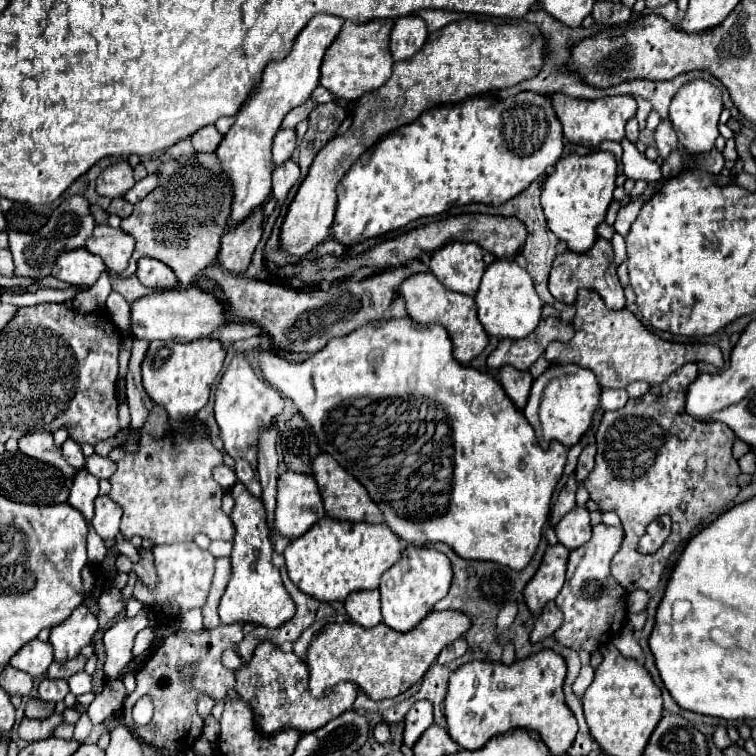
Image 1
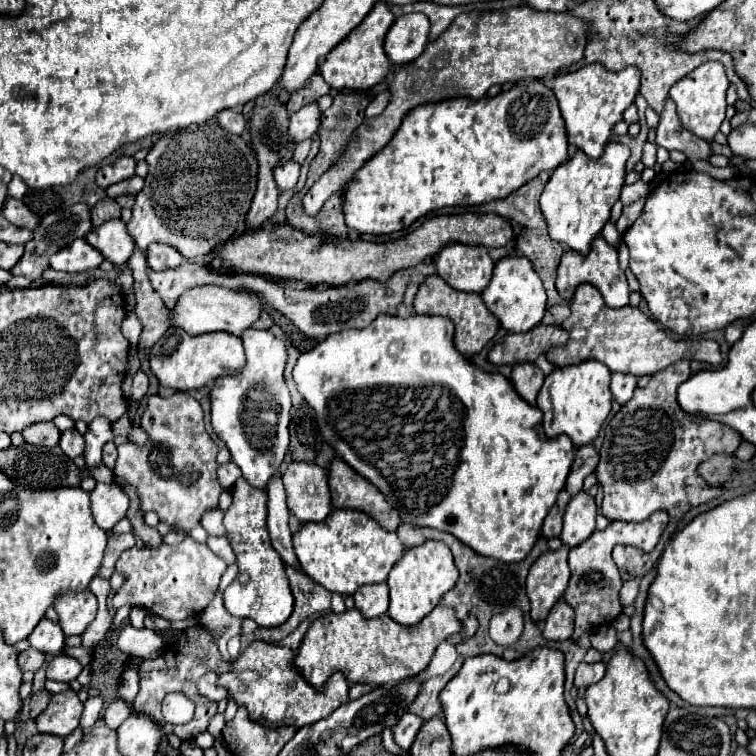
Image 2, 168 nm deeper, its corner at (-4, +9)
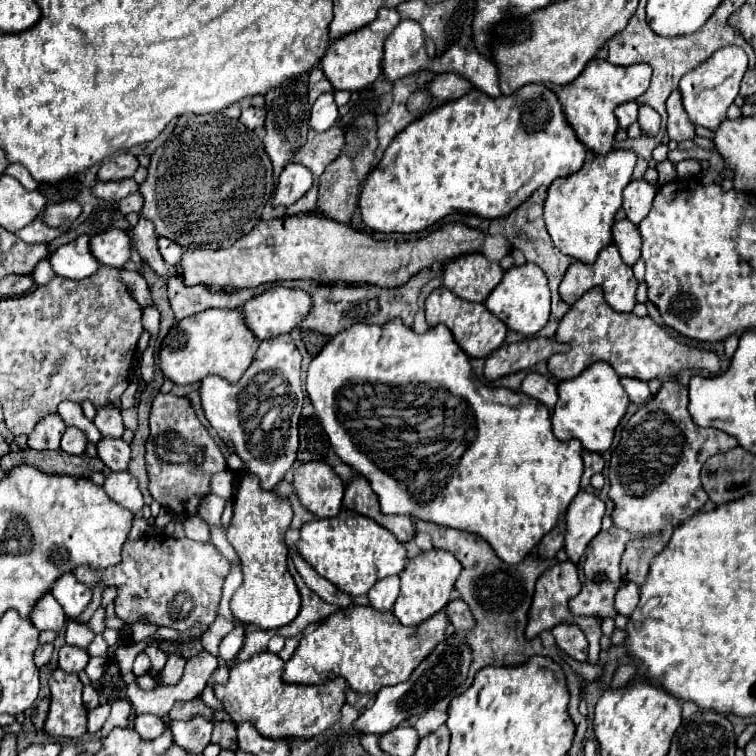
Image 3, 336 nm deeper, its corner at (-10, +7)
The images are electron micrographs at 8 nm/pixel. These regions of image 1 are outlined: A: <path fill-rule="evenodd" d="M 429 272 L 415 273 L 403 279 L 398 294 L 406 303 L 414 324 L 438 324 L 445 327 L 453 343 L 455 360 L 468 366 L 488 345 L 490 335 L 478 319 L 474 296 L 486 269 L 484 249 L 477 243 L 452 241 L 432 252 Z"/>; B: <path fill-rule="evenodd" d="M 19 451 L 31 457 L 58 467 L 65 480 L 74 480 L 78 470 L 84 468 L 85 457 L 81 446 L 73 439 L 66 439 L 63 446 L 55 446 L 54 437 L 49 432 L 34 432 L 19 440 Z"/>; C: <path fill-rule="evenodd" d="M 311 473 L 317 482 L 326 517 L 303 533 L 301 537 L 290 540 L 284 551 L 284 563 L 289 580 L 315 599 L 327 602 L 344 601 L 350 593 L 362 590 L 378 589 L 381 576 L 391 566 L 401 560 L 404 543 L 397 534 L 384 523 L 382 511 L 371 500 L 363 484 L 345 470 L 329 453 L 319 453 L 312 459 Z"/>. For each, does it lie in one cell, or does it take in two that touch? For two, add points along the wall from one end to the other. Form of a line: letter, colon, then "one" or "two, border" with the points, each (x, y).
A: two, border (430, 271), (449, 290), (473, 296)
B: two, border (60, 447), (63, 458), (78, 469)
C: two, border (326, 516), (339, 520), (364, 520), (383, 523)

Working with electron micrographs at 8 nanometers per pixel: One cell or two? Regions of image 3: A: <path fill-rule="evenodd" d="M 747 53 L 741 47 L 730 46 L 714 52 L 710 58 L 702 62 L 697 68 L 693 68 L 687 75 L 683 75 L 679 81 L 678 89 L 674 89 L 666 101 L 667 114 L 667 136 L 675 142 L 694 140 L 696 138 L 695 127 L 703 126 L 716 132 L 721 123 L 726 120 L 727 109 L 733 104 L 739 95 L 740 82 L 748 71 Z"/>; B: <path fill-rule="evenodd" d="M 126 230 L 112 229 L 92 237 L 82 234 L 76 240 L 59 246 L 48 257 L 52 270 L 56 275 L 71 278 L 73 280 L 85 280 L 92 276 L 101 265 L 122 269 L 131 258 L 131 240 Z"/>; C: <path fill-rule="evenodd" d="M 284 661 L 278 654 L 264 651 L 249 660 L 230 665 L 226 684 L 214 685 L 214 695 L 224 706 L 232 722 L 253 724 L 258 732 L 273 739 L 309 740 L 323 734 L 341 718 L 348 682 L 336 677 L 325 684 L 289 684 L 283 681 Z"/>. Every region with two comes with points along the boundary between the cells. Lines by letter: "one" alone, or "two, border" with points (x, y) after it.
A: two, border (678, 89), (685, 115), (696, 126)
B: two, border (90, 237), (90, 251), (102, 264)
C: one

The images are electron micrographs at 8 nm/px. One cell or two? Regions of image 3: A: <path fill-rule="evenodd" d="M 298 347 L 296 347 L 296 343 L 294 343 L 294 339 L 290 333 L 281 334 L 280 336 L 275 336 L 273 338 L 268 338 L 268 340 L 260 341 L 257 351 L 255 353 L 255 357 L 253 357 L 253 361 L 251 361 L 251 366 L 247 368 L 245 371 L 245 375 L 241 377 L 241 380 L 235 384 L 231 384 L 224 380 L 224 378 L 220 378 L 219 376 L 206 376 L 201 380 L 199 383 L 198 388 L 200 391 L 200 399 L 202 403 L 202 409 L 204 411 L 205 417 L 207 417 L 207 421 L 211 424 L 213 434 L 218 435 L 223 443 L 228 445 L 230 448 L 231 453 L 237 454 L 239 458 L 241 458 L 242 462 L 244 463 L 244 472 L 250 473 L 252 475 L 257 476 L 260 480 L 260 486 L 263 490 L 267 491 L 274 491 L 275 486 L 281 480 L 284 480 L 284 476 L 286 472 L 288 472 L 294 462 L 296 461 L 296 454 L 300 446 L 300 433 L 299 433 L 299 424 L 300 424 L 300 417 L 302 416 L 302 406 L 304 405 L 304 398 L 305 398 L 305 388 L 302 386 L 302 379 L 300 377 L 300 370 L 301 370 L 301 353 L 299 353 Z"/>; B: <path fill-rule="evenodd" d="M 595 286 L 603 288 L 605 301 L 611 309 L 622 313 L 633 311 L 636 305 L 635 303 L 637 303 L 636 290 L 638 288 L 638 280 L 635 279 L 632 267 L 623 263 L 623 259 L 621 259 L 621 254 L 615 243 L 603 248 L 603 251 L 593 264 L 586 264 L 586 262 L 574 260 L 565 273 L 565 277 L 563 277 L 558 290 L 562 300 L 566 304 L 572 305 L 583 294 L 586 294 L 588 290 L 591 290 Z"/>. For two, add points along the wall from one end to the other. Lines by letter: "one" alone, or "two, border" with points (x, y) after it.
A: one
B: one

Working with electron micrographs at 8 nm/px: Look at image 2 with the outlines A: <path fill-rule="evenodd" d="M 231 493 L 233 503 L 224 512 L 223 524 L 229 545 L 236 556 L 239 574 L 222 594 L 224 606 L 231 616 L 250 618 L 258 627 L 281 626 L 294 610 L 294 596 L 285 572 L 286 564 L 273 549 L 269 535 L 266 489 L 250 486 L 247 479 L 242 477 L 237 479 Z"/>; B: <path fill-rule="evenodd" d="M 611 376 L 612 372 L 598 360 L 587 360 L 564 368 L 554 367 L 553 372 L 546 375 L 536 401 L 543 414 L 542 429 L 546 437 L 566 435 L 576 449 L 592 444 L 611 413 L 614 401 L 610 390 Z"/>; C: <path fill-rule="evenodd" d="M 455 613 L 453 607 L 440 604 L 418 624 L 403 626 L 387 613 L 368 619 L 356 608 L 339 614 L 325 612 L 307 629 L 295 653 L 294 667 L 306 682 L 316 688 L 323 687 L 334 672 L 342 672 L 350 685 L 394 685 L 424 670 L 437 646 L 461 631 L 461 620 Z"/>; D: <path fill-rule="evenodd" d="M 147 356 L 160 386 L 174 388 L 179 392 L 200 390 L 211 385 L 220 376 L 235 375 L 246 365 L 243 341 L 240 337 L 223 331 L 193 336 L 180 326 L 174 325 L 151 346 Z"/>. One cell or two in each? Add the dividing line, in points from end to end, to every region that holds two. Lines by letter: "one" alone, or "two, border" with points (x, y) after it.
A: one
B: one
C: one
D: one

